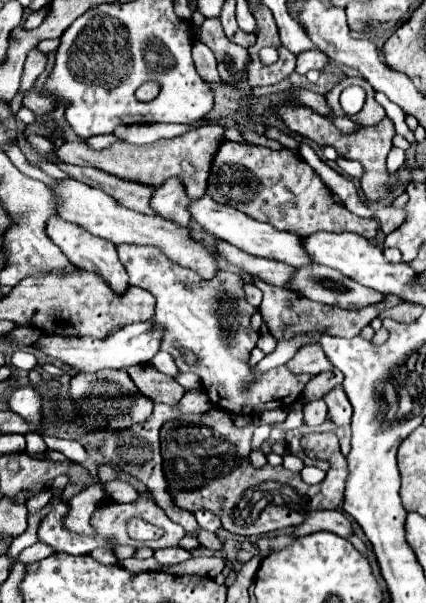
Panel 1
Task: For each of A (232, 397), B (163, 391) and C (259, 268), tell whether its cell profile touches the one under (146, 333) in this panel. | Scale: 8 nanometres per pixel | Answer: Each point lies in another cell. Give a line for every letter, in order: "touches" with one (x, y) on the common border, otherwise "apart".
A: touches (160, 328)
B: touches (136, 365)
C: apart

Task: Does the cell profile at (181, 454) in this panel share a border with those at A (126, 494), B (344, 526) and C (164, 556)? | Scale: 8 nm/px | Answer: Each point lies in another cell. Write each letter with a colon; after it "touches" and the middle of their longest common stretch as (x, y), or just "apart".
A: apart
B: touches (311, 512)
C: apart

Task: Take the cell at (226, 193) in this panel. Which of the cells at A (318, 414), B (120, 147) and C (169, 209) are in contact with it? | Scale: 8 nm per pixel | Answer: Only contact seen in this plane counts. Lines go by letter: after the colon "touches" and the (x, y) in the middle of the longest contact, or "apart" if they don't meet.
A: apart
B: touches (209, 166)
C: apart

